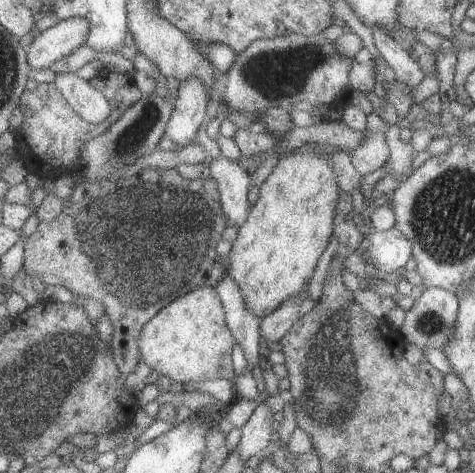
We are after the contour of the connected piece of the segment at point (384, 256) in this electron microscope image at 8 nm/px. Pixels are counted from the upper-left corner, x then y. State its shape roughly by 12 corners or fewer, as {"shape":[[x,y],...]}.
{"shape":[[398,227],[370,231],[365,241],[378,273],[396,273],[415,259]]}

